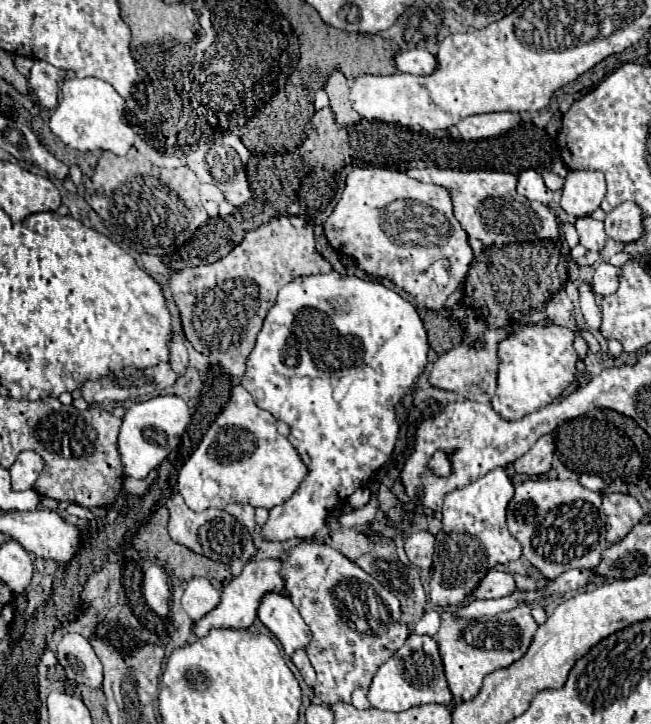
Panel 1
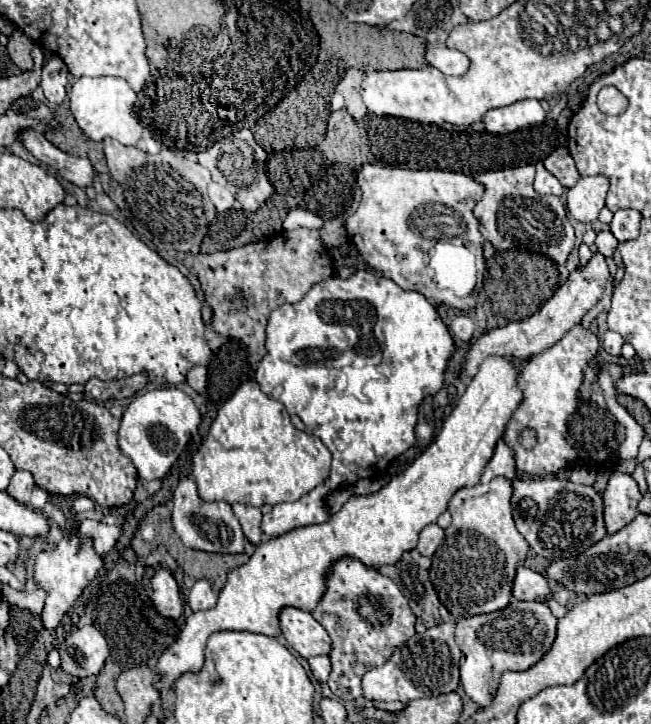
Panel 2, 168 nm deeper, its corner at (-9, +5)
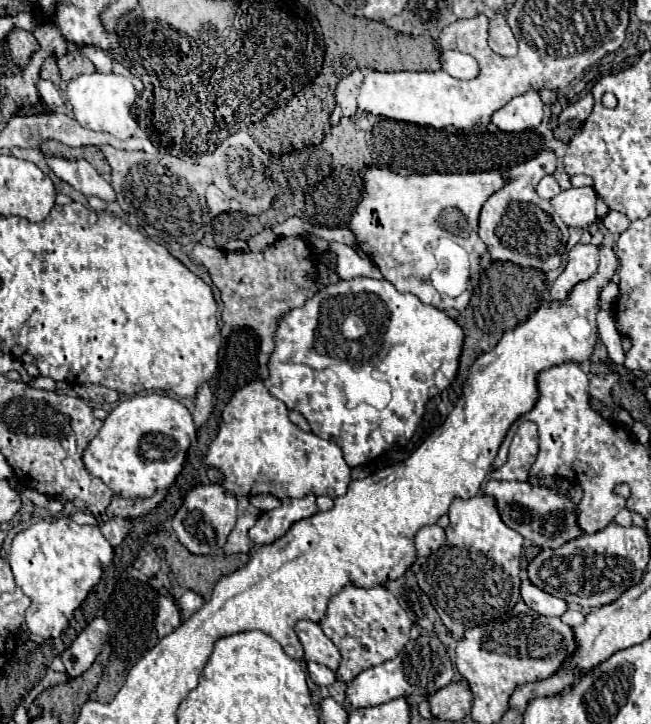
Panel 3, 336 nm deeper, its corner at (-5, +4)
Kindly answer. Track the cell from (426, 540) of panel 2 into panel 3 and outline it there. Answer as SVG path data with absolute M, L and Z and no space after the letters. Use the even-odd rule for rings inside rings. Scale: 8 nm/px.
M427 525L423 529L419 529L417 537L415 537L415 545L417 545L417 555L419 557L429 557L431 551L437 551L445 541L445 531L439 525Z

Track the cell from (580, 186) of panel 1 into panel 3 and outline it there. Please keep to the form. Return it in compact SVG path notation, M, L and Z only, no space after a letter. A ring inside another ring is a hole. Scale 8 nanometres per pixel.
M591 187L567 189L551 199L553 209L561 215L567 227L587 229L595 219L595 191Z

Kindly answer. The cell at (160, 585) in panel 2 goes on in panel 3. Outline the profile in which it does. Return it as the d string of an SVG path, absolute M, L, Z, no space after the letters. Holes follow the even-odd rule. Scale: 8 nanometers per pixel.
M159 597L159 613L155 621L155 629L159 637L165 637L167 633L175 631L181 625L181 615L171 597Z

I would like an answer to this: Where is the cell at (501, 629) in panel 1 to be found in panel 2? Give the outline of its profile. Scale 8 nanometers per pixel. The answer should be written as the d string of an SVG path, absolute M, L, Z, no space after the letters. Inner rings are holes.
M511 602L499 612L465 618L455 628L461 648L461 684L465 694L477 704L487 706L497 692L499 676L507 670L527 670L551 648L557 634L557 620L543 602Z

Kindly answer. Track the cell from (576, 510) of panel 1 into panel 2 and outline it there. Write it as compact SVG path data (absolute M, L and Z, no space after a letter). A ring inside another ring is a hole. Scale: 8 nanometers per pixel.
M555 476L547 478L515 478L513 480L513 520L517 530L535 550L551 562L583 554L591 544L607 536L603 520L603 498L593 486L573 484Z

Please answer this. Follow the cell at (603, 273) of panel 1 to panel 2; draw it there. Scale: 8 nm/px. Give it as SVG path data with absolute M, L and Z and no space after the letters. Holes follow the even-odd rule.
M593 254L591 262L587 264L587 268L577 268L575 272L571 272L569 280L555 292L555 296L533 316L525 318L525 320L517 320L517 322L509 322L503 328L493 328L489 332L485 332L483 336L479 336L467 356L465 356L465 366L463 366L463 374L467 378L473 378L475 372L479 370L479 364L487 358L487 356L503 356L511 362L515 360L527 360L539 352L543 352L545 348L553 346L555 342L559 342L563 338L563 334L567 330L571 330L575 324L581 322L581 318L585 316L585 312L591 310L591 306L595 306L607 286L607 282L611 280L607 262L603 254Z

